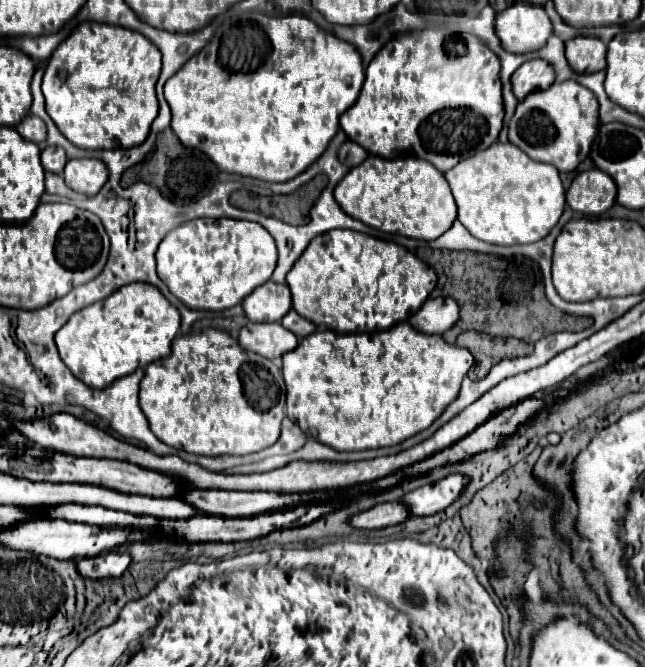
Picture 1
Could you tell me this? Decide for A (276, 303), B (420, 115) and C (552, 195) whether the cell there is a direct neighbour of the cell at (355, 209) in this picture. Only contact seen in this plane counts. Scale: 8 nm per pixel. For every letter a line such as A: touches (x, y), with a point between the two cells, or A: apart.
A: apart
B: touches (411, 156)
C: touches (450, 190)

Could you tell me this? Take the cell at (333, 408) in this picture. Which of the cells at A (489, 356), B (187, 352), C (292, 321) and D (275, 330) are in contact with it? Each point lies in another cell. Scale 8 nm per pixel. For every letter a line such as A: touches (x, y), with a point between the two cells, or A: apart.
A: touches (470, 353)
B: touches (285, 399)
C: touches (310, 334)
D: touches (293, 349)

